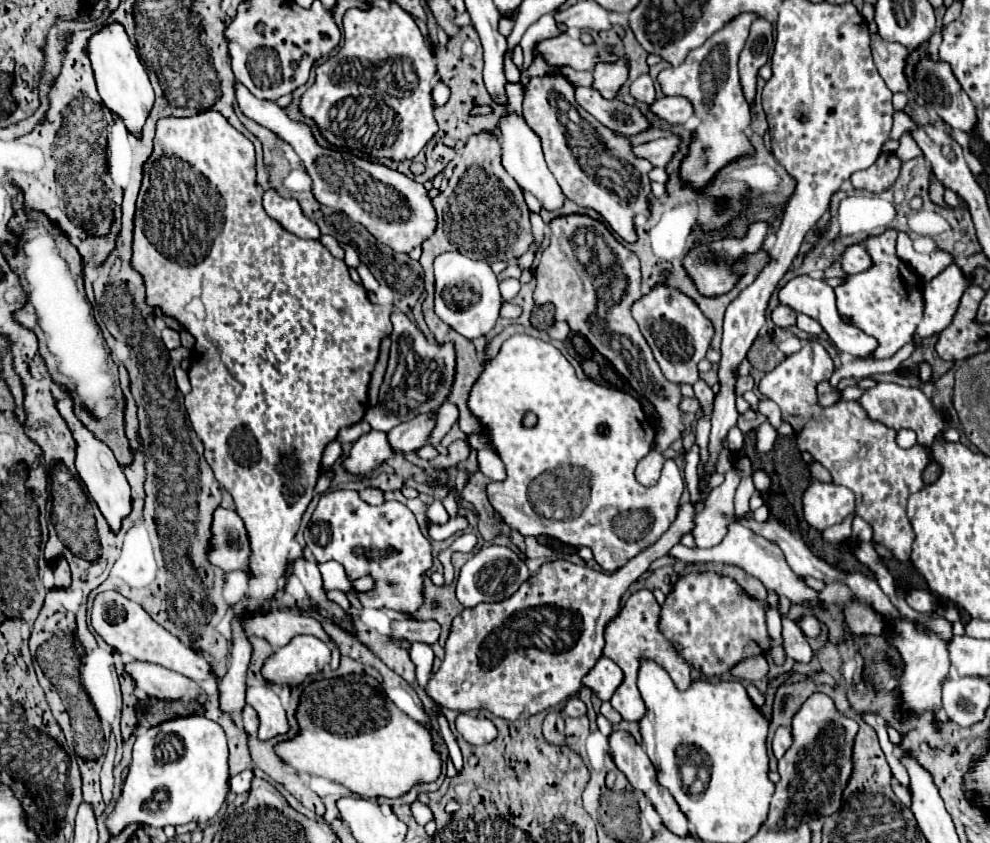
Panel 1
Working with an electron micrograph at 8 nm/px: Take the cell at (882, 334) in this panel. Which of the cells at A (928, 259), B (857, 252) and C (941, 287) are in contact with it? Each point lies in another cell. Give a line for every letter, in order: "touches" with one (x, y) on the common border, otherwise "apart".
A: touches (904, 261)
B: touches (868, 256)
C: touches (922, 313)

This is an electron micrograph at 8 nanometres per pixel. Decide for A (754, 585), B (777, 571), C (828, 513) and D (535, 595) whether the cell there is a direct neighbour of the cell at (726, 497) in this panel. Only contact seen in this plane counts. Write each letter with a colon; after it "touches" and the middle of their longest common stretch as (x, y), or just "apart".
A: apart
B: touches (725, 534)
C: apart
D: touches (693, 522)

